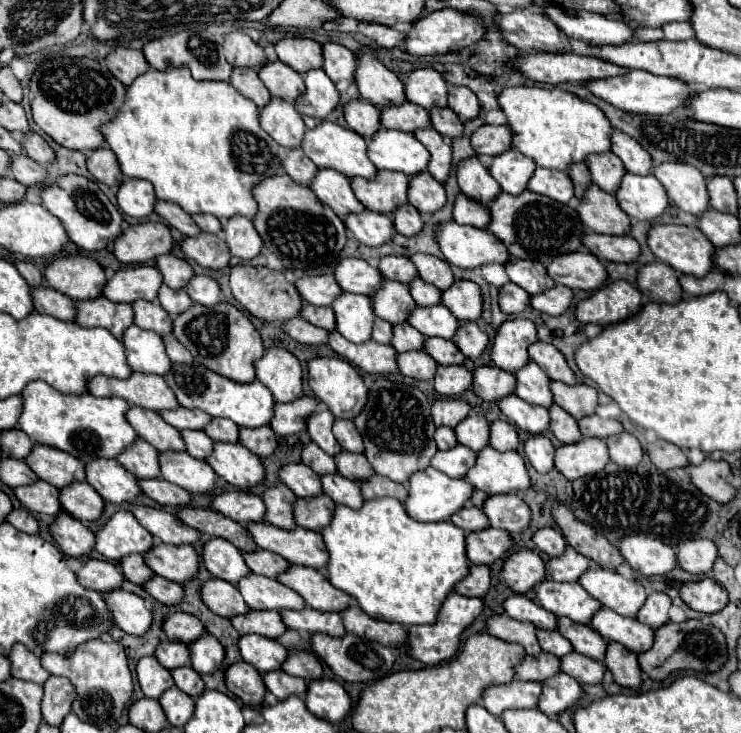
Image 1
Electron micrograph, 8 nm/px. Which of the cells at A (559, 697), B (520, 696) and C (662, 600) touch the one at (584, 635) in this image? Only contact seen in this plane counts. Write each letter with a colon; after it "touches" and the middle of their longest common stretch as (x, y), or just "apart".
A: apart
B: apart
C: apart

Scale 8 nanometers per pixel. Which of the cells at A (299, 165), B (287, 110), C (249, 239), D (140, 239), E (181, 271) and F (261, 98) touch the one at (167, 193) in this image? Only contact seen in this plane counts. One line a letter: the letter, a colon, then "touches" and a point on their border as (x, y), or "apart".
A: touches (282, 160)
B: touches (268, 133)
C: touches (237, 214)
D: apart
E: apart
F: touches (243, 95)

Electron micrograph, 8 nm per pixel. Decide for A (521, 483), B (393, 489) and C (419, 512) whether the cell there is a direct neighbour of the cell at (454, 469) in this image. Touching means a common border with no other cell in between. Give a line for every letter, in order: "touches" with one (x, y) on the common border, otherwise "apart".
A: touches (470, 466)
B: apart
C: touches (445, 473)

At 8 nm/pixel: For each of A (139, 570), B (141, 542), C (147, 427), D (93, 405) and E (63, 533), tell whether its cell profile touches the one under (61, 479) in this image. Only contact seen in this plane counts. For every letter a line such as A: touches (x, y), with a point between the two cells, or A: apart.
A: apart
B: apart
C: apart
D: touches (60, 449)
E: apart

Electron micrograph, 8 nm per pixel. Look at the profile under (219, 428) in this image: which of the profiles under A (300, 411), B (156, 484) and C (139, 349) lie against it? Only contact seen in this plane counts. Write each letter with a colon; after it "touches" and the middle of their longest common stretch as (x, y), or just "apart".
A: apart
B: apart
C: apart

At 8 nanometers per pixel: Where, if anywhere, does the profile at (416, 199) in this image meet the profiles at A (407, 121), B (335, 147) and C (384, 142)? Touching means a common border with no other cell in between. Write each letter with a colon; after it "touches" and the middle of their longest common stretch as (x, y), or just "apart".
A: apart
B: apart
C: touches (417, 173)

